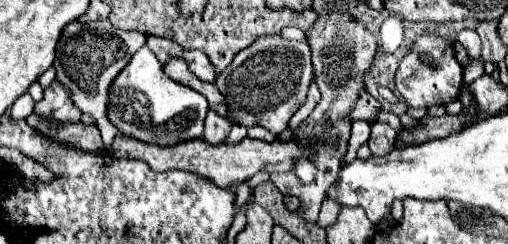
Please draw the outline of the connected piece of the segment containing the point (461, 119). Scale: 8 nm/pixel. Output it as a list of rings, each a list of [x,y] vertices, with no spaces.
[[[466,89],[466,97],[460,97],[464,109],[458,113],[458,115],[442,115],[442,117],[432,117],[432,115],[426,115],[424,119],[418,121],[416,129],[408,131],[404,129],[400,135],[398,135],[398,141],[404,143],[418,143],[418,141],[430,141],[430,139],[440,139],[440,137],[448,137],[452,133],[458,133],[462,131],[464,127],[472,125],[476,121],[476,105],[474,105],[474,99],[470,95],[470,91]]]

